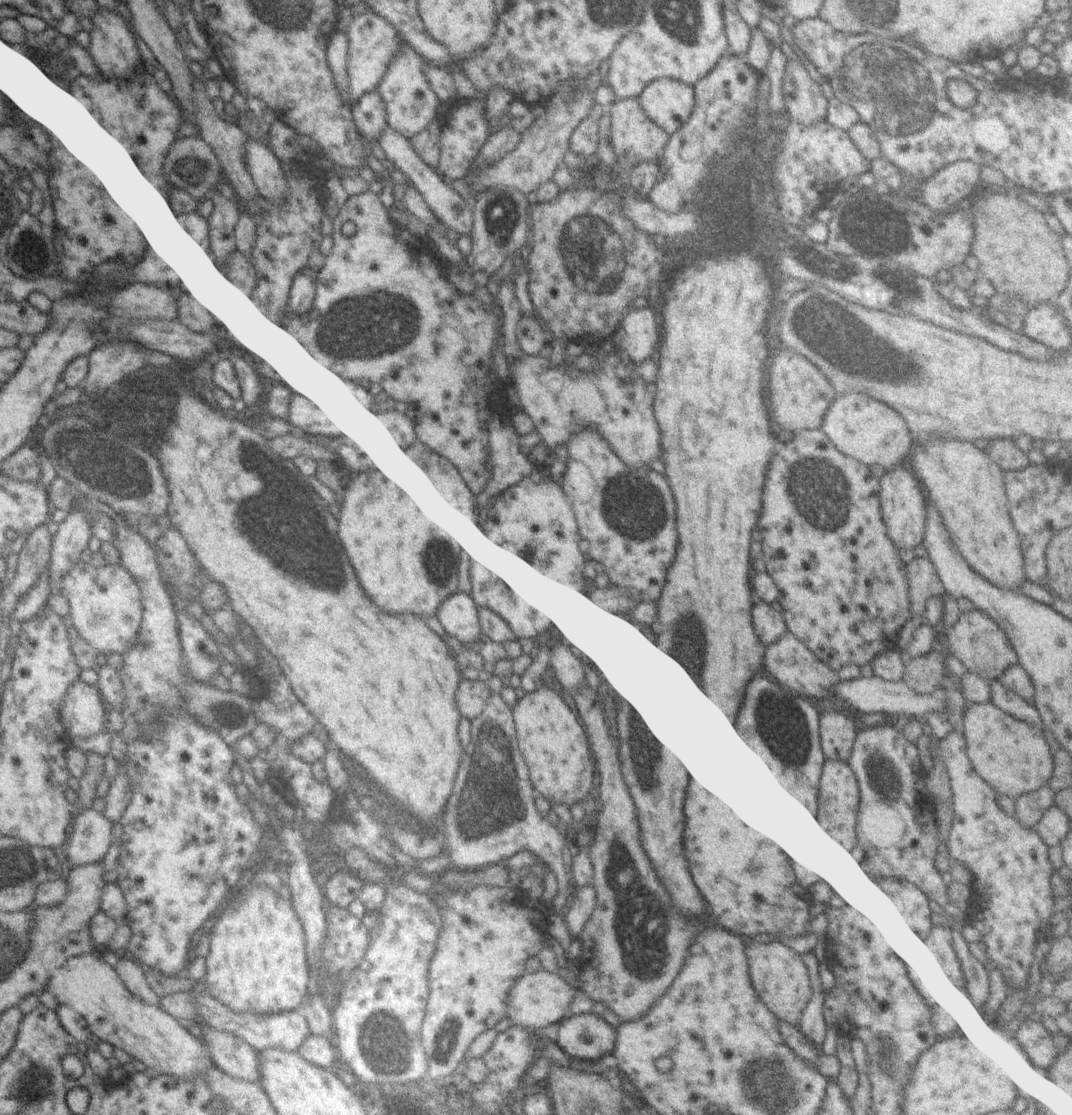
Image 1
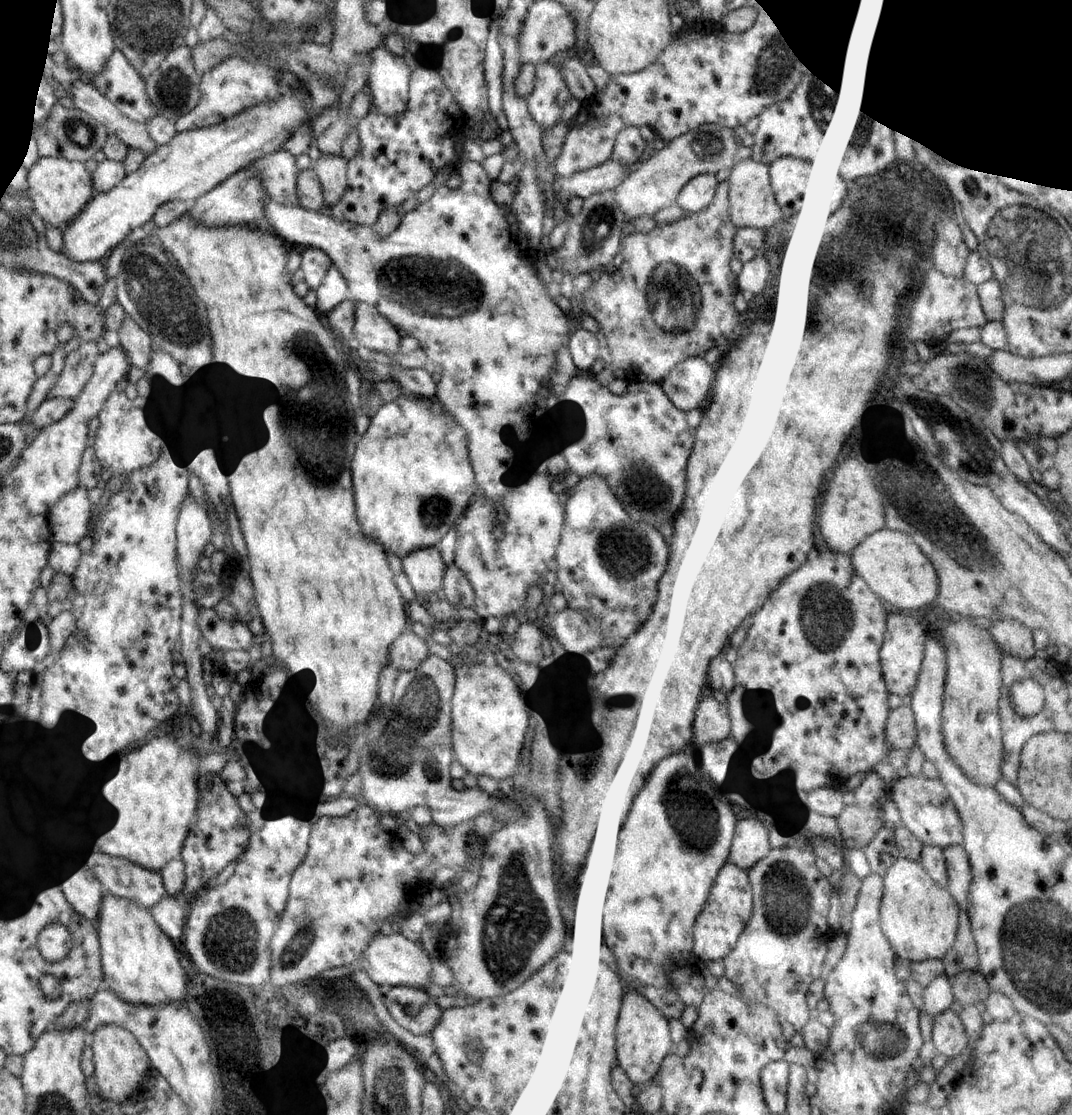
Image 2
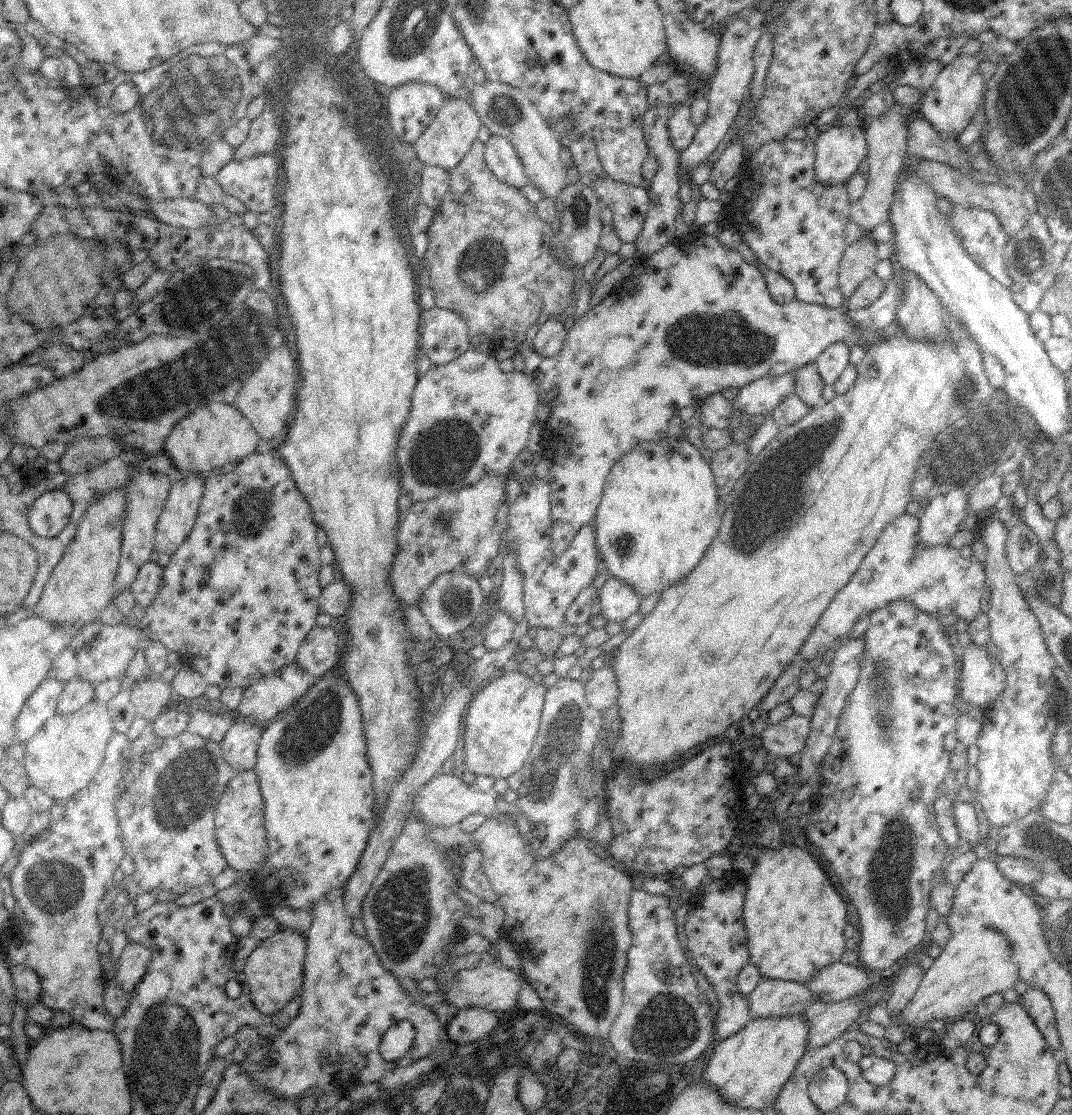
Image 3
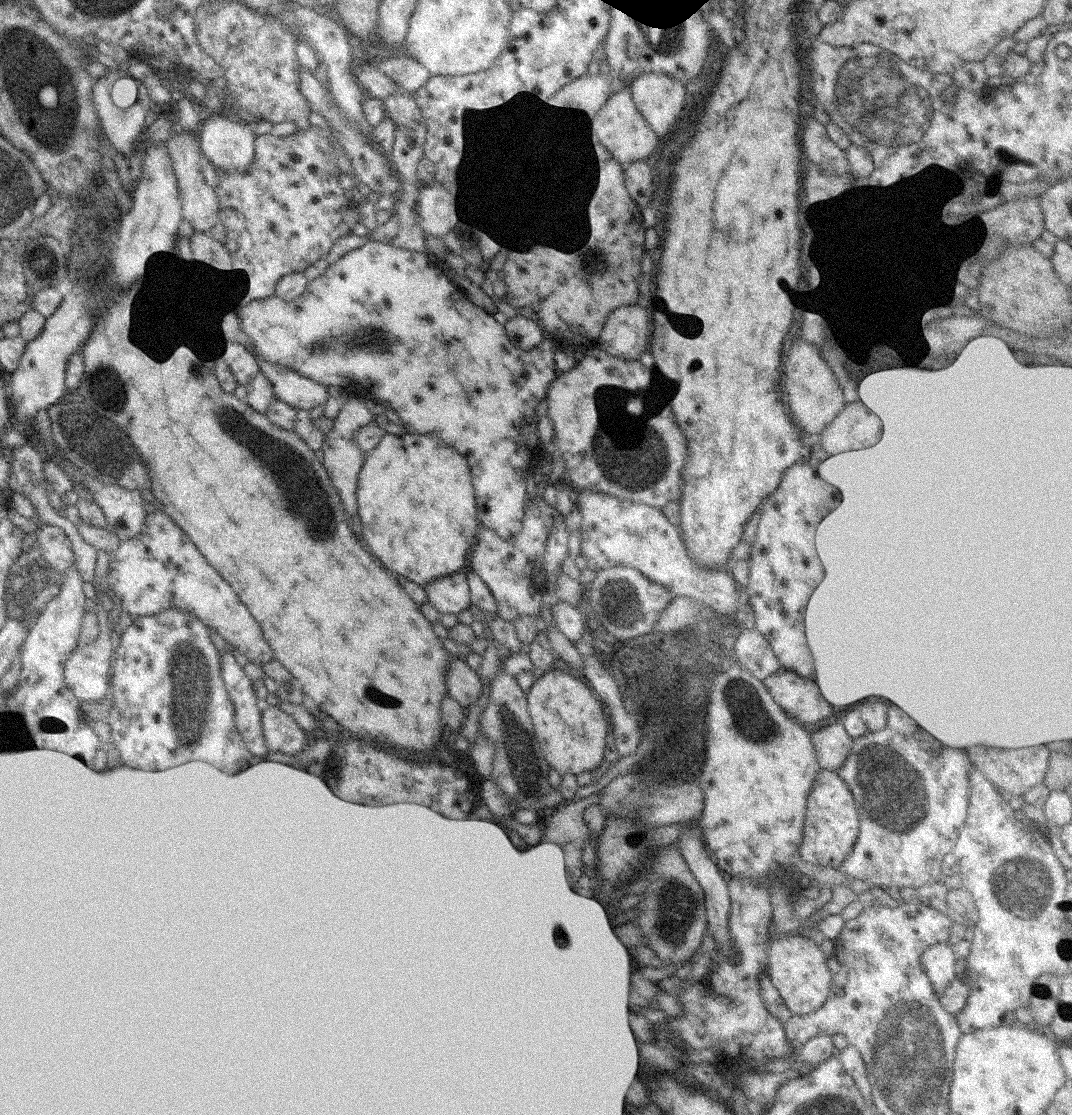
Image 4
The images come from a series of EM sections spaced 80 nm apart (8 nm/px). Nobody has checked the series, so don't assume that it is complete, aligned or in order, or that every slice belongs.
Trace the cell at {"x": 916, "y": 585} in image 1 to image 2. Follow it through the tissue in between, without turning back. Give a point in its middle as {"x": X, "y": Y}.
{"x": 900, "y": 733}

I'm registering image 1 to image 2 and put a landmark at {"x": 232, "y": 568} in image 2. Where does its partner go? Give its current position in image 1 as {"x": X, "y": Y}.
{"x": 265, "y": 683}

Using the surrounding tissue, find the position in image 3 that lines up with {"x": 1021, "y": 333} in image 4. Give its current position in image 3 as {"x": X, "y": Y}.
{"x": 50, "y": 333}

